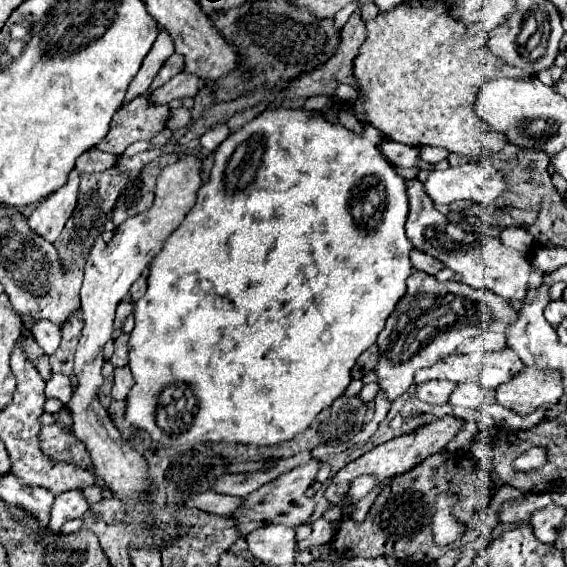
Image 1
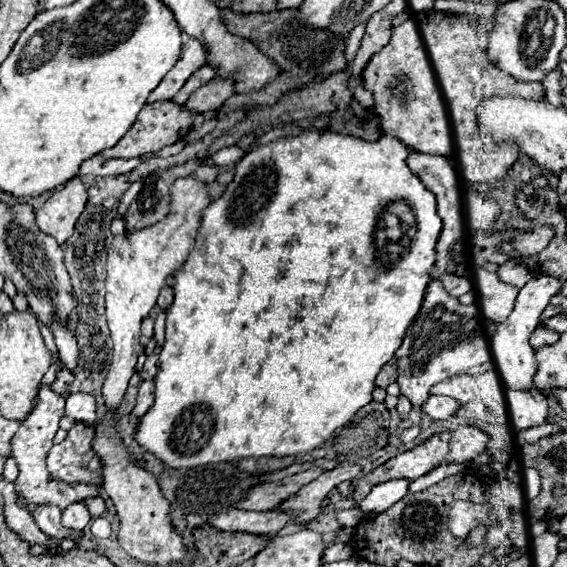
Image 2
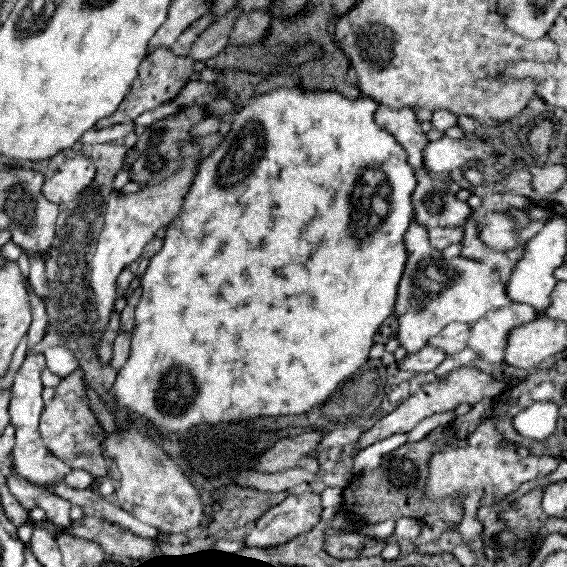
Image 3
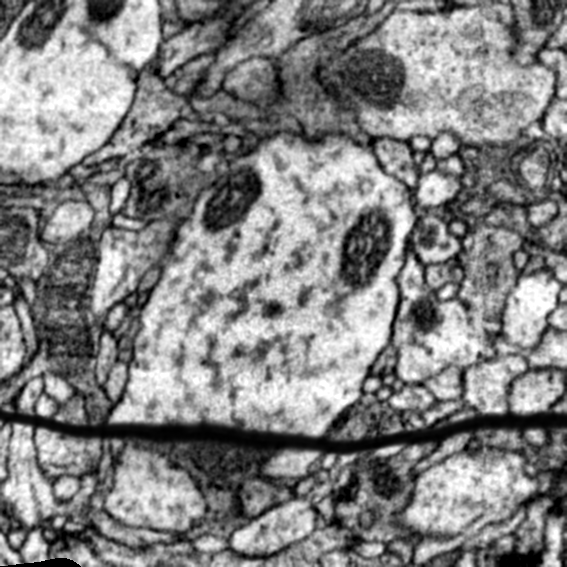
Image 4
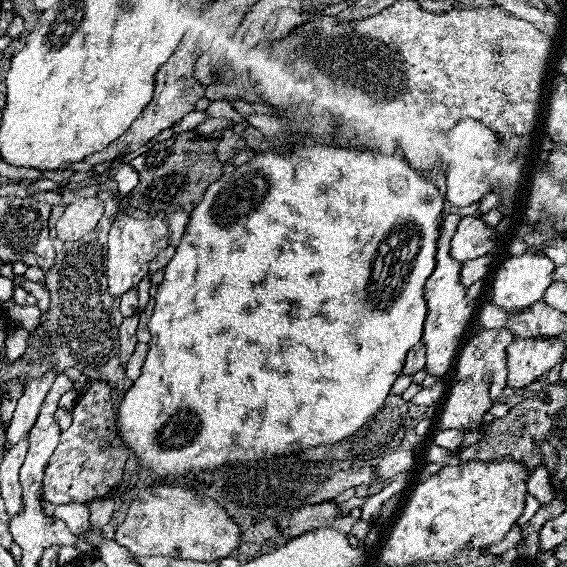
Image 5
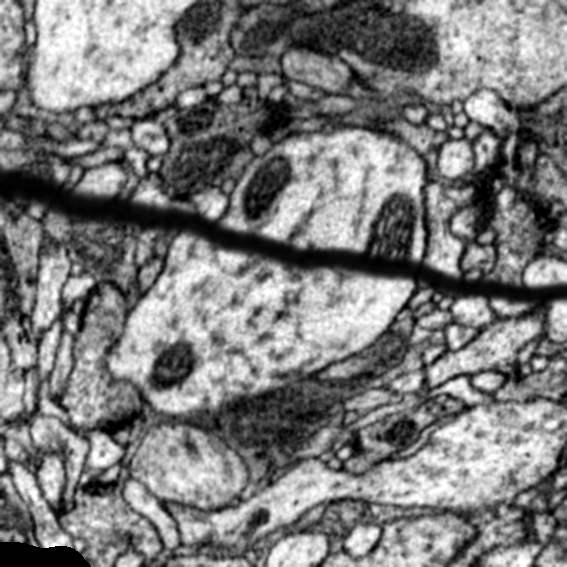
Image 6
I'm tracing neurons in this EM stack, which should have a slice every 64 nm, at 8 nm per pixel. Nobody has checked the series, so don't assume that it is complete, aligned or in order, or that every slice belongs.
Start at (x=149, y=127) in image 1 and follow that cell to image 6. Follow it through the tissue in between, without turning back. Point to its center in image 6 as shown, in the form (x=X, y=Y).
(x=205, y=35)

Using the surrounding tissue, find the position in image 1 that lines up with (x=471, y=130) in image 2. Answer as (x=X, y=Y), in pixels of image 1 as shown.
(x=473, y=110)

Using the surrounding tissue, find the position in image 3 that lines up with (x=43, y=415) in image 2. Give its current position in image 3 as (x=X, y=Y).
(x=27, y=376)

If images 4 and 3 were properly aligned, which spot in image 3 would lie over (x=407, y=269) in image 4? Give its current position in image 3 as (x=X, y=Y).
(x=412, y=230)

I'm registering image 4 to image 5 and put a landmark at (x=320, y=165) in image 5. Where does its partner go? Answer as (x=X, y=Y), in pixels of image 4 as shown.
(x=299, y=168)

